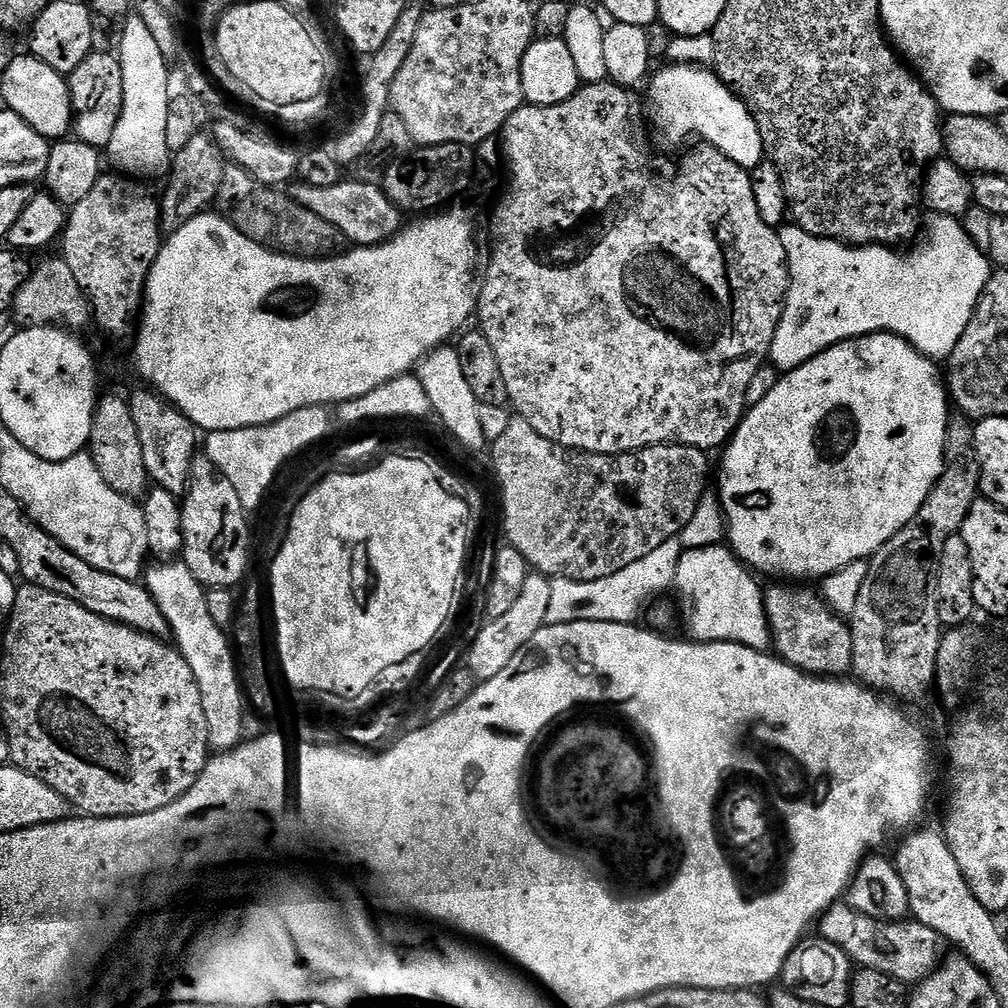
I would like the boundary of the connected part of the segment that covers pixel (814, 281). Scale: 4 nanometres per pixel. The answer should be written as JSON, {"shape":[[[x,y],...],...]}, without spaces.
{"shape":[[[936,214],[928,224],[928,237],[924,240],[921,248],[913,250],[909,256],[899,256],[897,249],[883,244],[861,244],[853,246],[843,240],[829,240],[827,236],[815,236],[800,228],[795,222],[788,222],[779,229],[780,241],[788,255],[788,297],[784,300],[784,313],[778,322],[778,330],[774,334],[772,351],[770,353],[770,363],[776,367],[777,372],[783,374],[792,372],[798,366],[802,366],[810,358],[814,358],[819,352],[825,352],[830,346],[834,346],[840,340],[853,340],[855,336],[865,336],[870,332],[895,332],[897,336],[904,337],[910,341],[921,353],[937,362],[947,361],[948,355],[958,346],[958,338],[966,334],[966,326],[974,314],[976,304],[980,301],[980,296],[984,293],[984,287],[990,275],[990,260],[985,249],[980,248],[972,241],[972,236],[960,225],[961,221],[955,216],[947,214]]]}

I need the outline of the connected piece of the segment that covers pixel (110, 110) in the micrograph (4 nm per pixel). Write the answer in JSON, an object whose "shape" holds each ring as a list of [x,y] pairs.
{"shape":[[[91,52],[70,74],[68,90],[72,95],[75,139],[101,150],[107,149],[110,138],[114,138],[114,126],[122,114],[122,66],[110,52]]]}

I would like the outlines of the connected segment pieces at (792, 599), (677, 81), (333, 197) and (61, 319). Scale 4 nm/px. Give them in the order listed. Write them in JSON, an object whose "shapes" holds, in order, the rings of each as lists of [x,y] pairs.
{"shapes":[[[[776,582],[772,589],[768,588],[764,593],[765,602],[765,612],[768,614],[768,625],[770,627],[770,640],[774,645],[776,643],[775,651],[779,653],[783,659],[787,660],[789,664],[795,664],[797,668],[802,668],[813,674],[825,674],[828,676],[836,676],[839,674],[844,674],[852,668],[852,659],[854,658],[854,642],[852,641],[852,629],[846,623],[845,617],[843,615],[837,614],[832,607],[828,605],[827,600],[824,599],[823,595],[819,591],[816,592],[815,587],[812,586],[801,586],[796,582]]],[[[669,63],[656,77],[651,77],[652,85],[648,88],[648,100],[646,96],[646,108],[650,113],[650,120],[656,123],[658,131],[664,135],[668,144],[680,144],[691,136],[697,136],[697,141],[710,144],[726,154],[738,166],[753,169],[765,159],[764,143],[758,122],[752,117],[752,111],[744,105],[743,100],[732,91],[728,85],[723,84],[715,71],[694,63]]],[[[345,178],[334,186],[315,188],[309,184],[296,182],[291,185],[291,188],[291,199],[295,203],[297,200],[300,203],[297,205],[303,211],[318,214],[318,218],[325,225],[333,224],[337,228],[333,229],[345,241],[352,240],[348,242],[353,245],[363,246],[383,243],[385,240],[392,239],[402,227],[401,209],[397,208],[395,202],[384,193],[384,189],[379,183],[363,184],[360,180]]],[[[56,258],[56,260],[44,260],[41,262],[40,265],[33,267],[31,271],[29,271],[28,276],[24,280],[24,284],[21,285],[19,289],[16,291],[16,296],[13,297],[12,303],[10,305],[10,312],[11,315],[14,317],[16,315],[16,320],[18,323],[20,323],[20,326],[63,326],[65,329],[68,330],[80,330],[76,328],[84,328],[90,321],[93,319],[92,309],[88,307],[88,300],[84,296],[84,292],[82,289],[78,286],[78,278],[74,278],[74,274],[70,271],[70,266],[66,266],[66,262],[63,258]]]]}

